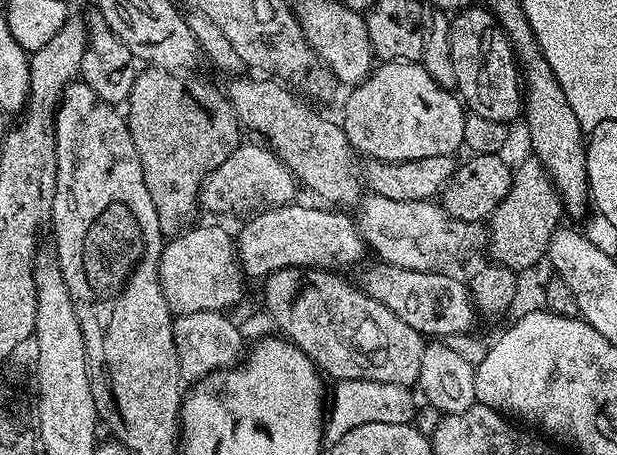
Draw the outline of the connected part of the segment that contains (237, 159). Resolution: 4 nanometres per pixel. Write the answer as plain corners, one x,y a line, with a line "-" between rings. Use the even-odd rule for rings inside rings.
240,142
239,147
233,153
229,153
229,157
225,157
225,161
221,165
217,165
217,169
213,169
207,174
203,180
201,189
199,190
198,204
207,211
216,211
219,215
243,215
258,212
260,209
269,207
286,207
288,203
296,202
295,187
297,188
297,180
292,175
290,169
283,163
273,151
266,146
258,147
255,143

